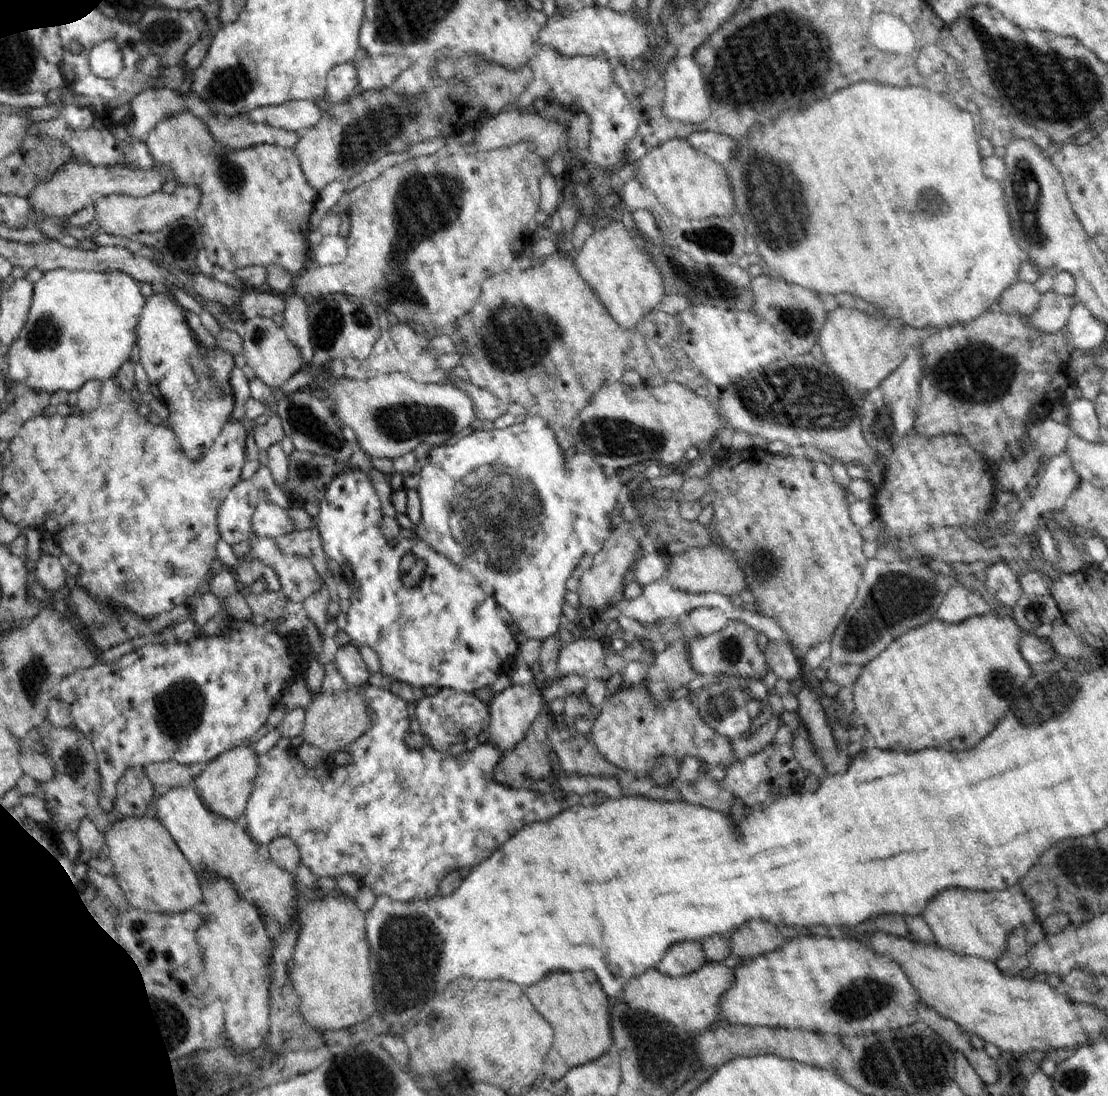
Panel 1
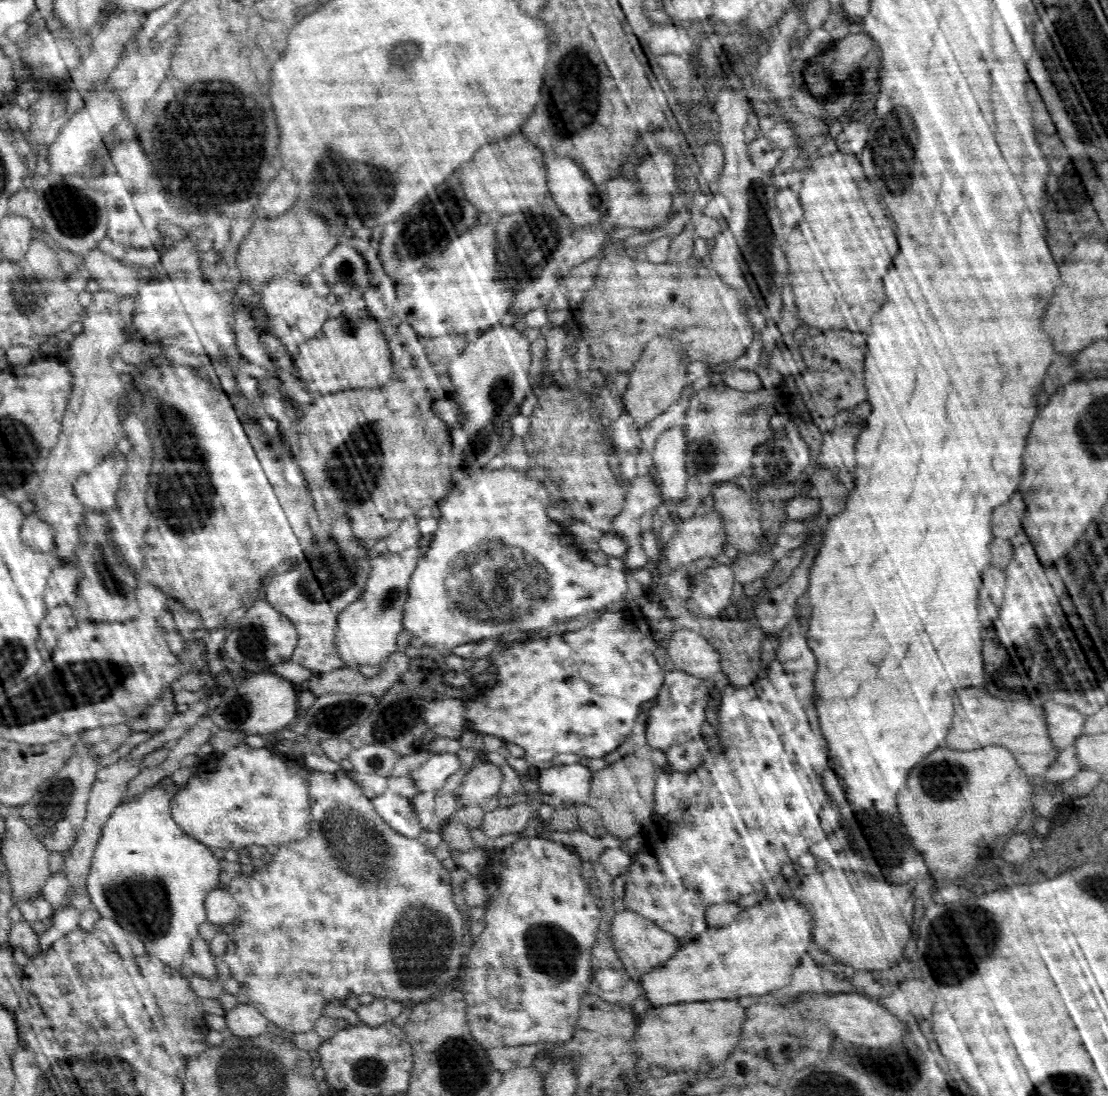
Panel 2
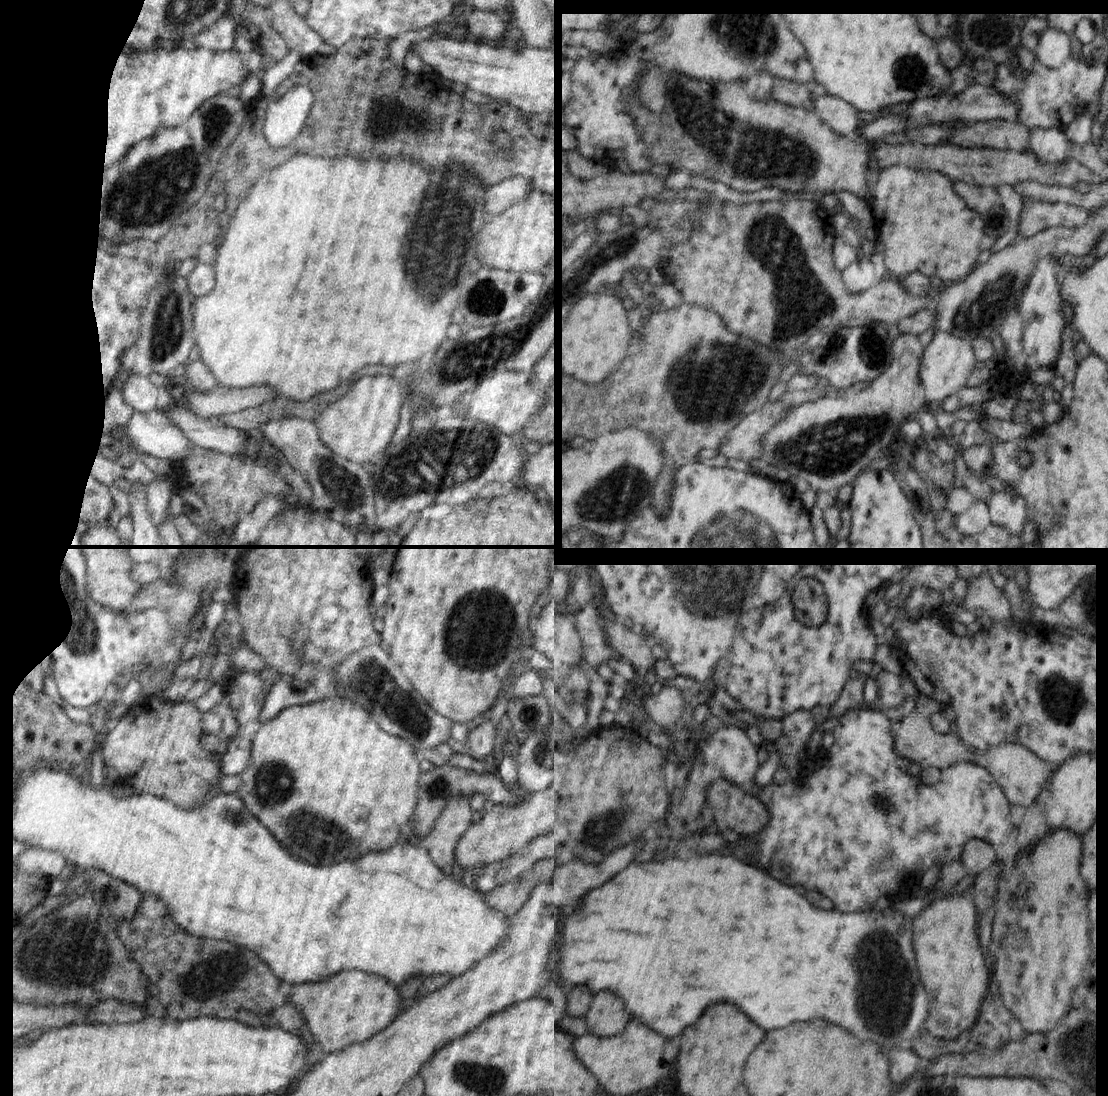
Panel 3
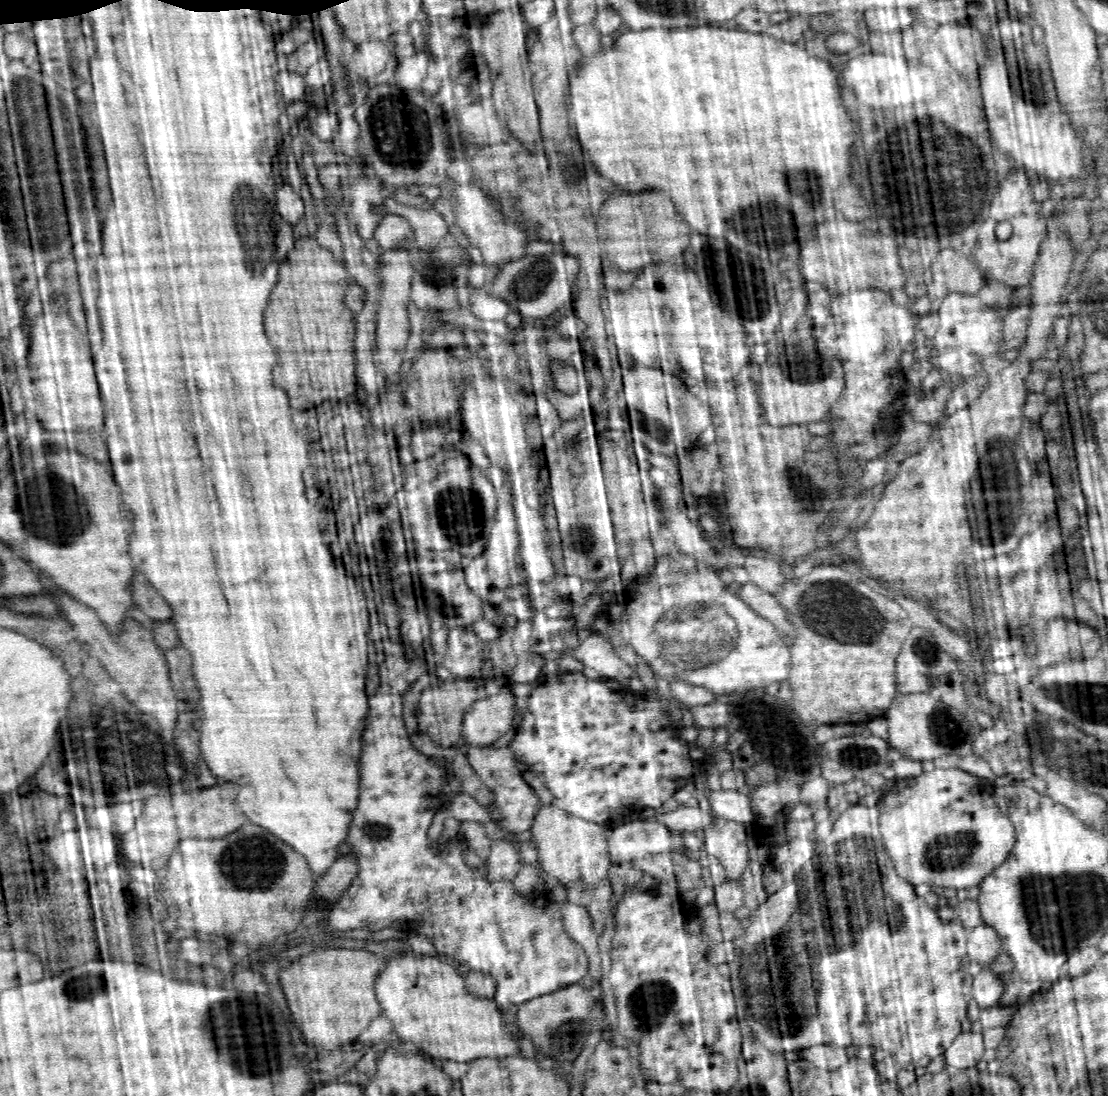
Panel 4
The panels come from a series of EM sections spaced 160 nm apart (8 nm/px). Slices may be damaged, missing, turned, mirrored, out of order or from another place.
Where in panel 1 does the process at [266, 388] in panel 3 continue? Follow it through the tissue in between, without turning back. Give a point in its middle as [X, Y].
[1021, 298]

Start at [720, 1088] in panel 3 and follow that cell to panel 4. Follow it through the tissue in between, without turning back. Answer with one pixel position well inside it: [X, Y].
[212, 814]

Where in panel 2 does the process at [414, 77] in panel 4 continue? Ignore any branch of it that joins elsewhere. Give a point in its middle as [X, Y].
[694, 8]

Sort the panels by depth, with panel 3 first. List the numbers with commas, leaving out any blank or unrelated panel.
3, 1, 2, 4

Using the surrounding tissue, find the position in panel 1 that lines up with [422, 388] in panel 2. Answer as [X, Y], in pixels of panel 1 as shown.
[644, 361]

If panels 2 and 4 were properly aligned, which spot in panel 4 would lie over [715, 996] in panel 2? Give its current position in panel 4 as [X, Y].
[498, 1069]

